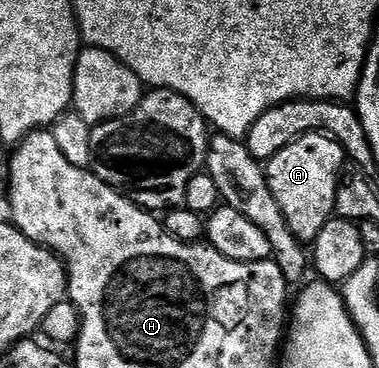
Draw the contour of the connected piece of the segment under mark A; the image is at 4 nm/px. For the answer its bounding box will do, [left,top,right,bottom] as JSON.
[265,133,345,243]

